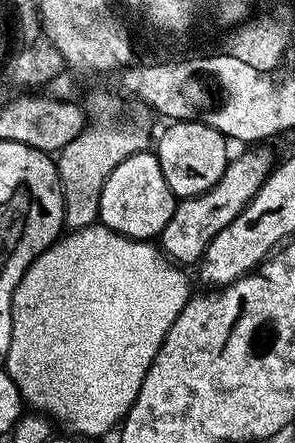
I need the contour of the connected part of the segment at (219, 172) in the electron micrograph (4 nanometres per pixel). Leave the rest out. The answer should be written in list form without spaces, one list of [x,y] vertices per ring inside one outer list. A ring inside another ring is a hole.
[[[180,119],[166,125],[162,136],[156,139],[156,154],[160,170],[164,173],[164,181],[168,181],[168,189],[172,189],[175,200],[196,197],[212,189],[212,185],[216,185],[220,177],[224,177],[224,169],[232,158],[232,151],[226,146],[226,136],[212,129],[212,125],[204,125],[191,119]]]

